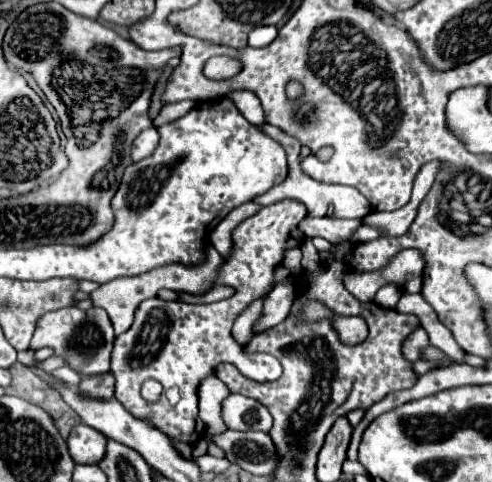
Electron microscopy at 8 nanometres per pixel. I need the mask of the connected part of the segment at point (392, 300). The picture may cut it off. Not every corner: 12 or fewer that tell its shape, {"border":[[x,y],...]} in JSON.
{"border":[[389,283],[377,291],[381,307],[395,309],[403,289]]}

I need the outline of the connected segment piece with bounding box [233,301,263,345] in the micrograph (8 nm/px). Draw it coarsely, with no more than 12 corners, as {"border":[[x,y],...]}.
{"border":[[261,301],[249,305],[233,325],[241,345],[253,339],[253,325],[261,319]]}

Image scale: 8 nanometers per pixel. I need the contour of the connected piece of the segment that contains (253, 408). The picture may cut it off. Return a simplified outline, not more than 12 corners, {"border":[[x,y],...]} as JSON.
{"border":[[235,393],[223,419],[235,431],[269,431],[271,413]]}

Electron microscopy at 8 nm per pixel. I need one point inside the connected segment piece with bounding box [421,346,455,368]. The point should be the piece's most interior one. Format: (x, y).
(432, 354)

